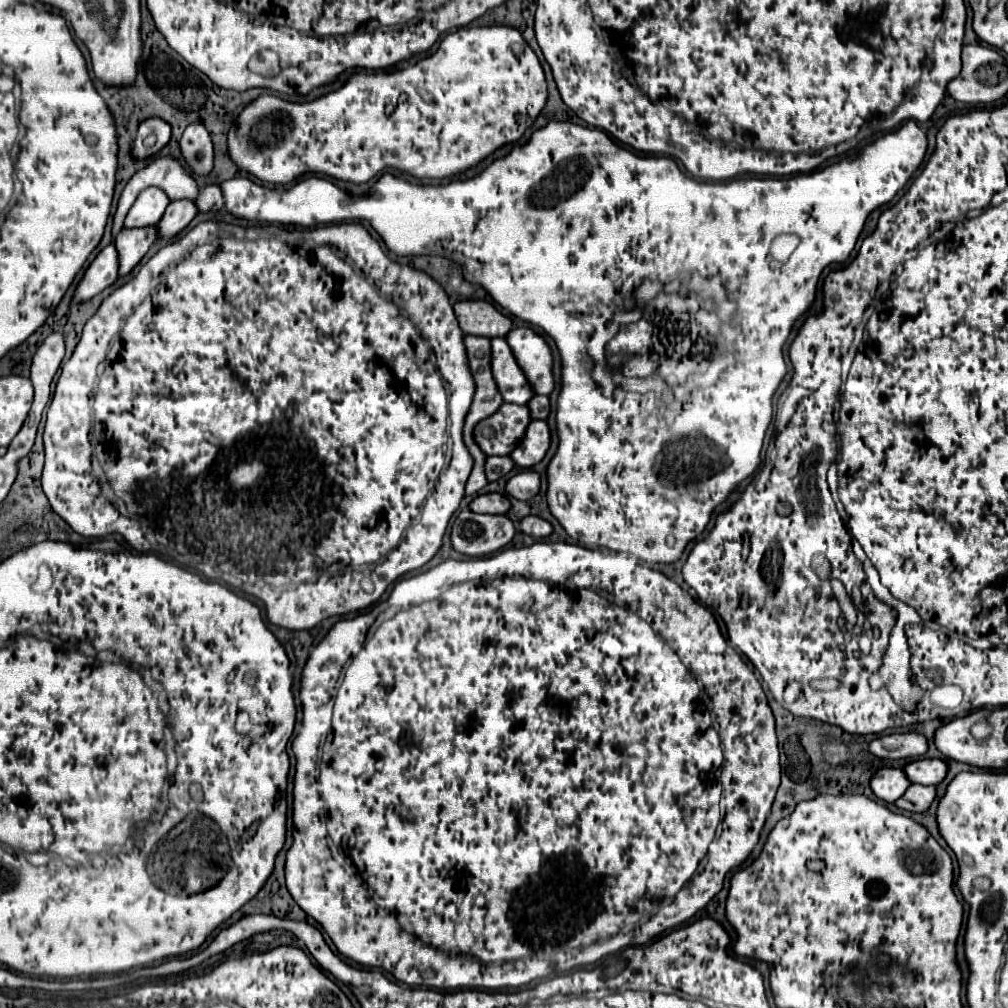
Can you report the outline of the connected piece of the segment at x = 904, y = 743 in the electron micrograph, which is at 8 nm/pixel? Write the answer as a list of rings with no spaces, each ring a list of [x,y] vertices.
[[[889,733],[871,741],[869,751],[881,759],[917,759],[929,751],[929,745],[921,733]]]

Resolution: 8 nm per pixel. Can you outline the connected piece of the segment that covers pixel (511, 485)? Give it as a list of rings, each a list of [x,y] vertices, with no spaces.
[[[531,469],[519,471],[507,481],[507,493],[519,501],[529,501],[531,497],[535,497],[539,493],[539,487],[541,487],[541,477]]]

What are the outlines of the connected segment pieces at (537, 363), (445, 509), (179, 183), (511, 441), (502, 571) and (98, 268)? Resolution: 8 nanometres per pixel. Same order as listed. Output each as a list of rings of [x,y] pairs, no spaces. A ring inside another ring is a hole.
[[[529,327],[513,329],[505,339],[513,349],[519,367],[527,373],[533,391],[539,395],[551,395],[555,389],[553,351],[545,339]]]
[[[203,221],[203,223],[199,223],[199,225],[197,225],[197,227],[193,227],[193,229],[191,229],[191,230],[189,230],[189,231],[187,231],[187,233],[185,233],[185,235],[183,235],[183,236],[182,236],[182,237],[181,237],[181,236],[180,236],[180,237],[179,237],[179,239],[177,239],[177,241],[173,241],[173,242],[171,242],[171,243],[169,243],[169,244],[168,244],[168,245],[167,245],[167,246],[165,246],[165,247],[163,247],[163,248],[162,248],[162,249],[160,249],[160,250],[159,250],[159,251],[158,251],[158,252],[157,252],[157,253],[156,253],[156,254],[155,254],[155,255],[154,255],[154,256],[153,256],[153,257],[152,257],[152,258],[150,258],[150,259],[149,259],[149,260],[148,260],[148,261],[147,261],[147,262],[146,262],[146,263],[145,263],[145,264],[144,264],[144,265],[143,265],[143,266],[142,266],[142,267],[141,267],[141,269],[140,269],[140,271],[139,271],[139,273],[137,273],[137,275],[135,275],[135,277],[133,277],[133,279],[129,279],[129,281],[127,281],[127,283],[125,283],[125,285],[121,285],[121,287],[119,287],[119,289],[115,289],[115,291],[113,291],[113,293],[111,293],[111,295],[109,295],[109,297],[105,297],[105,299],[103,299],[103,303],[101,303],[101,307],[99,307],[99,309],[97,309],[97,313],[95,313],[95,315],[93,315],[93,317],[91,317],[91,319],[89,319],[89,321],[87,321],[87,323],[85,323],[85,327],[83,327],[83,333],[81,333],[81,339],[79,339],[79,343],[77,343],[77,347],[75,347],[75,351],[73,351],[73,355],[71,355],[71,359],[69,359],[69,361],[67,361],[67,363],[65,363],[65,365],[63,365],[63,369],[61,369],[61,375],[59,375],[59,381],[57,381],[57,387],[55,387],[55,395],[53,395],[53,401],[51,401],[51,405],[49,405],[49,411],[47,411],[47,420],[46,420],[46,424],[45,424],[45,433],[43,433],[43,443],[45,443],[45,469],[43,469],[43,477],[41,477],[41,481],[43,481],[43,491],[45,491],[45,495],[47,495],[47,499],[49,499],[49,503],[51,503],[51,509],[53,509],[53,511],[55,511],[55,513],[57,513],[57,515],[59,515],[59,517],[61,517],[61,519],[63,519],[63,521],[65,521],[65,523],[67,523],[67,525],[69,525],[69,527],[71,527],[71,529],[73,529],[73,531],[75,531],[75,533],[79,533],[79,535],[81,535],[81,537],[95,537],[95,539],[97,539],[97,537],[107,537],[107,533],[121,533],[121,535],[123,535],[123,537],[125,537],[125,541],[127,541],[127,543],[129,543],[129,545],[131,545],[131,547],[133,547],[133,549],[137,549],[137,551],[143,551],[143,553],[149,553],[149,551],[151,551],[151,553],[155,553],[155,555],[165,555],[165,557],[169,557],[169,559],[171,559],[171,561],[175,561],[175,563],[179,563],[179,565],[181,565],[181,567],[187,567],[187,569],[193,569],[193,571],[195,571],[195,573],[201,573],[201,575],[205,575],[205,577],[207,577],[207,579],[211,579],[211,581],[221,581],[221,579],[223,579],[223,581],[225,581],[225,583],[227,583],[227,585],[231,585],[231,587],[237,587],[237,589],[239,589],[239,591],[243,591],[243,593],[247,593],[247,583],[249,583],[249,585],[253,585],[253,589],[251,589],[251,595],[253,595],[253,597],[257,597],[257,599],[261,599],[261,601],[263,601],[263,605],[265,605],[265,613],[267,613],[267,619],[269,619],[269,623],[271,623],[271,625],[277,625],[277,627],[283,627],[283,629],[289,629],[289,631],[301,631],[301,629],[313,629],[313,627],[315,627],[315,625],[317,625],[317,623],[321,623],[321,621],[323,621],[323,619],[327,619],[327,617],[333,617],[333,615],[347,615],[347,613],[353,613],[353,611],[361,611],[361,609],[367,609],[367,607],[369,607],[369,605],[373,605],[373,603],[375,603],[375,601],[379,601],[379,597],[381,597],[381,595],[383,595],[383,593],[385,593],[385,591],[387,591],[387,587],[389,587],[389,585],[391,585],[391,583],[393,583],[393,581],[395,581],[395,579],[399,579],[399,577],[401,577],[401,575],[405,575],[405,573],[411,573],[411,571],[415,571],[415,569],[421,569],[421,567],[423,567],[423,565],[425,565],[425,563],[427,563],[427,561],[431,561],[431,559],[433,559],[433,557],[435,557],[435,553],[437,553],[437,551],[439,551],[439,549],[441,549],[441,545],[443,545],[443,537],[445,537],[445,531],[447,531],[447,525],[449,525],[449,519],[451,519],[451,517],[453,517],[453,513],[455,513],[455,511],[457,511],[457,509],[459,509],[459,503],[461,503],[461,501],[463,501],[463,497],[465,497],[465,483],[467,483],[467,477],[469,477],[469,475],[471,475],[471,469],[473,469],[473,457],[471,457],[471,455],[469,455],[469,451],[467,451],[467,447],[465,447],[465,443],[463,443],[463,421],[465,421],[465,417],[467,417],[467,409],[469,409],[469,407],[471,407],[471,397],[473,397],[473,395],[475,395],[475,381],[473,381],[473,377],[471,377],[471,369],[469,369],[469,365],[467,365],[467,351],[465,351],[465,349],[463,349],[463,337],[465,337],[465,333],[463,333],[463,331],[461,331],[461,329],[459,329],[459,323],[457,323],[457,317],[455,317],[455,313],[453,313],[453,305],[451,305],[451,301],[449,301],[449,297],[447,297],[447,293],[445,293],[445,289],[443,289],[443,287],[441,287],[441,285],[439,285],[439,283],[437,283],[437,281],[435,281],[435,279],[431,279],[431,277],[429,277],[429,275],[427,275],[427,273],[423,273],[423,271],[419,271],[419,269],[415,269],[415,267],[411,267],[411,265],[401,265],[401,263],[393,263],[393,259],[389,259],[389,257],[387,257],[387,255],[385,255],[385,251],[383,251],[383,249],[381,249],[381,245],[379,245],[379,243],[377,243],[377,241],[375,241],[375,239],[373,239],[373,237],[371,237],[371,235],[369,235],[369,231],[367,231],[367,229],[365,229],[365,227],[363,227],[363,225],[361,225],[361,223],[341,223],[341,227],[333,227],[333,225],[331,225],[331,227],[319,227],[319,249],[315,249],[315,245],[307,245],[307,241],[311,241],[311,237],[315,237],[315,235],[313,235],[313,231],[307,231],[307,235],[305,235],[305,237],[301,237],[301,239],[299,239],[299,241],[295,241],[295,243],[287,243],[287,241],[281,241],[281,239],[279,239],[279,237],[276,237],[276,236],[271,236],[271,237],[259,237],[259,239],[235,239],[235,237],[231,237],[231,235],[237,235],[237,237],[243,237],[243,227],[241,227],[241,229],[237,229],[237,225],[229,225],[229,223],[215,223],[215,221]],[[213,235],[229,235],[229,237],[217,237],[217,239],[213,239],[213,241],[207,241],[207,237],[213,237]],[[429,345],[431,345],[431,349],[433,349],[433,361],[435,361],[435,365],[437,365],[437,369],[439,369],[439,371],[437,371],[437,369],[435,369],[435,365],[431,365],[431,351],[429,351]],[[99,363],[103,363],[103,373],[101,373],[101,375],[99,375],[99,377],[97,377],[97,367],[99,367]],[[91,437],[93,437],[93,447],[95,447],[95,451],[97,451],[97,457],[99,457],[99,463],[103,463],[103,469],[105,469],[105,477],[107,477],[107,483],[109,483],[109,487],[111,487],[111,489],[113,489],[113,493],[115,493],[115,495],[117,495],[117,497],[119,497],[119,499],[121,499],[121,501],[123,501],[123,503],[125,503],[125,507],[127,507],[127,511],[129,511],[129,513],[131,513],[131,515],[129,515],[129,517],[121,517],[121,515],[119,515],[119,510],[118,510],[118,506],[117,506],[117,505],[116,505],[116,504],[115,504],[115,503],[109,503],[109,501],[107,501],[107,499],[103,499],[103,497],[101,497],[101,495],[99,495],[99,491],[101,491],[101,487],[99,487],[99,483],[97,483],[97,481],[95,481],[95,479],[93,479],[93,477],[91,477],[91,473],[89,473],[89,471],[91,471],[91,461],[89,461],[89,459],[91,459],[91,453],[93,453],[93,451],[91,451]],[[447,437],[448,437],[448,441],[449,441],[449,440],[453,440],[453,445],[451,445],[451,451],[453,451],[453,457],[451,457],[451,461],[449,461],[449,465],[447,465],[447,469],[443,469],[443,465],[445,465],[445,453],[447,453],[447,443],[448,443],[448,442],[447,442]],[[249,459],[259,459],[259,461],[263,461],[263,463],[265,463],[265,467],[267,467],[267,471],[265,471],[265,477],[263,477],[263,481],[261,481],[261,485],[259,485],[259,487],[257,487],[257,489],[253,489],[253,493],[251,493],[251,495],[249,495],[249,489],[247,489],[247,491],[245,491],[245,489],[233,489],[233,485],[231,485],[231,483],[229,483],[229,473],[231,473],[231,471],[233,471],[233,469],[235,469],[235,467],[237,467],[237,463],[241,463],[241,461],[249,461]],[[363,577],[369,577],[369,579],[371,579],[371,581],[373,581],[373,591],[363,591],[363,589],[361,589],[361,579],[363,579]]]
[[[171,155],[157,157],[149,165],[145,165],[143,169],[139,169],[129,179],[129,183],[125,185],[123,195],[119,199],[117,213],[115,213],[113,235],[117,235],[119,229],[123,227],[125,215],[131,209],[133,201],[137,199],[137,195],[145,187],[151,187],[151,185],[163,189],[171,201],[177,201],[177,199],[195,199],[199,195],[199,185],[193,179],[193,175],[189,173],[189,169],[183,167],[183,163],[179,163]]]
[[[503,403],[499,413],[475,427],[475,441],[487,455],[509,455],[525,437],[529,423],[531,413],[527,413],[527,405]]]
[[[541,539],[541,540],[537,540],[537,541],[536,541],[536,543],[533,543],[533,545],[529,545],[529,547],[521,547],[521,548],[514,548],[514,547],[509,547],[509,548],[506,548],[506,549],[505,549],[505,551],[499,551],[499,553],[495,553],[495,555],[491,555],[491,557],[483,557],[483,559],[467,559],[467,561],[453,561],[453,559],[449,559],[449,561],[445,561],[445,563],[441,563],[441,565],[437,565],[437,567],[433,567],[433,569],[429,569],[429,571],[425,571],[425,573],[419,573],[419,575],[415,575],[415,577],[407,577],[407,579],[401,579],[401,581],[399,581],[399,583],[397,583],[397,585],[395,585],[395,589],[393,589],[393,593],[391,593],[391,597],[389,597],[389,599],[387,599],[387,601],[385,601],[385,603],[381,603],[381,605],[377,605],[377,607],[375,607],[375,609],[371,609],[371,611],[367,611],[367,613],[361,613],[361,615],[359,615],[359,617],[355,617],[355,619],[343,619],[343,621],[337,621],[337,623],[335,623],[335,625],[333,625],[333,627],[331,627],[331,629],[329,629],[329,633],[327,633],[327,635],[325,635],[325,637],[323,637],[323,641],[321,641],[321,643],[319,643],[319,645],[317,645],[317,647],[315,647],[315,649],[313,649],[313,651],[311,651],[311,655],[309,655],[309,659],[307,659],[307,663],[305,663],[305,667],[303,667],[303,673],[301,673],[301,687],[299,687],[299,701],[301,701],[301,709],[303,709],[303,719],[301,719],[301,729],[299,729],[299,733],[297,733],[297,737],[295,737],[295,739],[293,739],[293,745],[291,745],[291,749],[293,749],[293,753],[295,753],[295,759],[297,759],[297,765],[295,765],[295,779],[293,779],[293,825],[295,825],[295,833],[293,833],[293,843],[291,843],[291,847],[289,847],[289,851],[287,851],[287,859],[285,859],[285,883],[287,883],[287,889],[289,889],[289,893],[291,893],[291,897],[293,897],[293,899],[295,899],[295,903],[297,903],[297,905],[299,905],[299,907],[301,907],[301,909],[303,909],[303,911],[305,911],[305,913],[307,913],[307,915],[309,915],[309,917],[313,917],[313,919],[315,919],[315,921],[317,921],[317,923],[319,923],[319,925],[321,925],[321,927],[323,927],[323,929],[325,929],[325,931],[327,931],[327,935],[329,935],[329,937],[331,937],[331,941],[333,941],[333,943],[335,943],[335,947],[337,947],[337,951],[339,951],[339,953],[341,953],[341,955],[345,955],[345,957],[347,957],[347,959],[351,959],[351,961],[355,961],[355,963],[359,963],[359,965],[365,965],[365,967],[379,967],[379,969],[385,969],[385,971],[389,971],[389,973],[391,973],[391,975],[393,975],[393,977],[395,977],[395,979],[397,979],[397,981],[401,981],[401,983],[407,983],[407,985],[411,985],[411,987],[415,987],[415,985],[425,985],[425,987],[435,987],[435,989],[437,989],[437,990],[450,990],[450,989],[451,989],[451,991],[453,991],[453,990],[456,990],[456,989],[460,989],[460,988],[466,988],[466,987],[467,987],[467,988],[478,988],[478,989],[482,989],[482,988],[483,988],[483,989],[488,989],[488,990],[500,990],[500,989],[508,989],[508,988],[509,988],[509,989],[518,989],[518,988],[522,988],[522,987],[525,987],[525,986],[527,986],[527,985],[529,985],[529,984],[530,984],[530,983],[531,983],[531,982],[533,982],[533,981],[535,981],[535,979],[545,979],[545,978],[547,978],[547,977],[548,977],[548,976],[549,976],[549,977],[550,977],[550,976],[551,976],[551,975],[552,975],[552,974],[553,974],[553,973],[554,973],[554,974],[556,974],[556,973],[557,973],[557,974],[562,974],[562,973],[563,973],[563,971],[565,971],[565,973],[569,973],[569,972],[570,972],[570,971],[572,971],[572,970],[574,970],[574,969],[577,969],[577,968],[584,968],[584,967],[588,967],[588,966],[591,966],[591,965],[594,965],[594,964],[595,964],[595,963],[597,963],[597,962],[599,962],[599,961],[601,961],[601,960],[602,960],[602,959],[603,959],[603,958],[604,958],[604,957],[606,957],[606,956],[609,956],[609,955],[614,955],[614,954],[616,954],[616,953],[618,953],[618,952],[619,952],[619,951],[621,951],[621,950],[623,950],[623,949],[625,949],[625,947],[635,947],[635,945],[645,945],[645,943],[649,943],[649,941],[651,941],[651,939],[655,939],[655,937],[659,937],[659,935],[661,935],[661,933],[665,933],[665,931],[667,931],[667,929],[673,929],[673,927],[677,927],[677,925],[681,925],[681,923],[685,923],[685,921],[687,921],[687,919],[691,919],[691,917],[693,917],[693,915],[695,915],[695,913],[697,913],[697,911],[701,911],[701,909],[703,909],[703,907],[705,907],[705,905],[707,905],[707,903],[709,903],[709,901],[711,901],[711,899],[713,899],[713,897],[715,897],[715,895],[717,895],[717,893],[719,893],[719,891],[721,891],[721,887],[723,887],[723,879],[725,879],[725,875],[727,875],[727,873],[729,873],[729,871],[731,871],[731,869],[733,869],[733,867],[735,867],[735,865],[741,865],[741,863],[743,863],[743,861],[745,861],[745,859],[747,859],[747,857],[749,857],[749,853],[751,853],[751,851],[753,851],[753,847],[755,847],[755,845],[757,845],[757,841],[759,841],[759,833],[761,833],[761,829],[763,829],[763,823],[765,823],[765,819],[767,819],[767,815],[769,815],[769,811],[771,811],[771,805],[773,805],[773,799],[775,799],[775,793],[777,793],[777,787],[779,787],[779,775],[781,775],[781,767],[779,767],[779,743],[777,743],[777,735],[775,735],[775,719],[773,719],[773,713],[771,713],[771,709],[769,709],[769,705],[767,705],[767,697],[765,697],[765,693],[763,693],[763,689],[761,689],[761,683],[759,683],[759,681],[757,681],[757,677],[755,677],[755,675],[753,675],[753,671],[751,671],[751,669],[749,669],[749,667],[747,667],[747,665],[745,665],[745,661],[743,661],[743,659],[741,659],[741,655],[739,655],[739,653],[737,653],[737,651],[735,651],[735,649],[733,649],[733,647],[731,647],[731,645],[727,645],[727,641],[725,641],[725,637],[723,637],[723,635],[721,635],[721,631],[719,631],[719,625],[717,625],[717,621],[715,621],[715,617],[713,617],[713,613],[712,613],[712,611],[711,611],[711,609],[710,609],[710,608],[709,608],[709,607],[708,607],[708,606],[706,606],[706,605],[705,605],[705,604],[703,604],[703,603],[702,603],[702,604],[701,604],[701,603],[700,603],[700,602],[699,602],[699,601],[695,601],[695,599],[693,599],[693,597],[691,597],[691,595],[689,595],[689,593],[687,593],[687,591],[683,591],[683,589],[681,589],[681,587],[679,587],[679,585],[677,585],[677,583],[673,583],[673,581],[671,581],[671,579],[667,579],[667,577],[665,577],[665,575],[663,575],[663,573],[661,573],[661,571],[657,571],[657,569],[651,569],[651,567],[647,567],[647,565],[641,565],[641,561],[637,561],[637,559],[635,559],[635,557],[631,557],[631,555],[625,555],[625,553],[616,553],[616,552],[613,552],[613,551],[610,551],[610,550],[608,550],[608,549],[606,549],[606,548],[602,548],[602,547],[600,547],[600,548],[599,548],[599,549],[585,549],[585,547],[581,547],[581,546],[579,546],[579,545],[577,545],[577,544],[572,544],[572,543],[568,543],[568,542],[565,542],[565,541],[549,541],[549,540],[545,540],[545,539],[544,539],[544,540],[543,540],[543,539]],[[389,607],[393,607],[393,609],[399,609],[399,613],[395,613],[395,615],[393,615],[393,617],[391,617],[391,619],[387,619],[387,621],[383,621],[383,623],[381,623],[381,625],[379,625],[379,627],[377,627],[377,629],[375,629],[375,631],[373,631],[373,635],[371,635],[371,627],[373,627],[373,623],[375,623],[375,619],[377,619],[377,615],[379,615],[379,613],[381,613],[381,611],[383,611],[383,609],[389,609]],[[721,799],[723,799],[723,825],[719,825],[719,821],[721,821],[721,805],[719,805],[719,803],[721,803]],[[705,855],[707,855],[707,867],[705,867],[705,869],[703,869],[703,871],[701,871],[701,873],[697,873],[697,867],[699,867],[699,863],[701,863],[701,861],[703,861],[703,859],[705,859]]]
[[[107,245],[97,257],[95,261],[89,265],[85,277],[81,279],[77,291],[75,291],[75,301],[85,301],[91,299],[93,295],[101,293],[105,287],[109,287],[111,283],[115,283],[117,275],[119,275],[119,253],[115,249],[115,245]]]

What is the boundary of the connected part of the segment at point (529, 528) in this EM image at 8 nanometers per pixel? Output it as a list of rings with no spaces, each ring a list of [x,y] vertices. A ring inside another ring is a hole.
[[[531,515],[531,517],[525,517],[521,521],[521,531],[527,533],[527,535],[531,535],[531,537],[547,537],[547,535],[553,533],[553,527],[551,527],[549,521]]]

